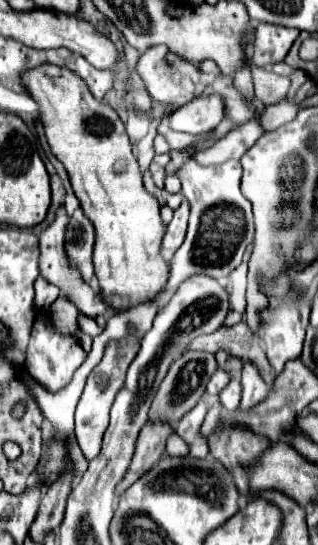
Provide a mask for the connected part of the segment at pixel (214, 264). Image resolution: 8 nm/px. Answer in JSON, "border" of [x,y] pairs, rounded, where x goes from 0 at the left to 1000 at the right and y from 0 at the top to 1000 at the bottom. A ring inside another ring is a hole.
{"border":[[[585,294],[553,316],[572,334],[572,356],[597,371],[597,411],[579,448],[553,459],[535,481],[535,510],[522,536],[553,532],[579,514],[616,503],[660,510],[711,510],[767,470],[774,451],[799,437],[792,374],[755,352],[761,308],[748,294],[711,294],[679,305],[635,305],[616,294]]]}

